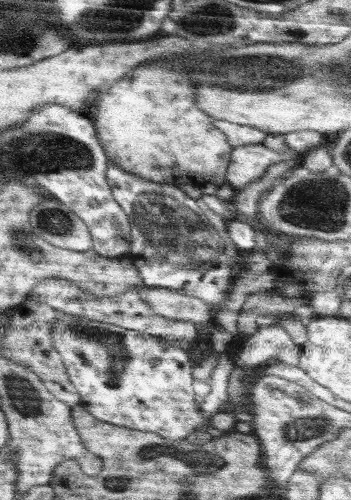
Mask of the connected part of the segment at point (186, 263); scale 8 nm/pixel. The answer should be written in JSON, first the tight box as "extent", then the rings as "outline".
{"extent":[106,160,237,307],"outline":[[[108,160],[106,178],[112,196],[130,220],[132,242],[129,254],[140,273],[141,282],[150,289],[179,291],[219,307],[233,286],[232,272],[237,272],[237,266],[232,266],[226,258],[224,240],[209,223],[196,199],[170,184],[134,178],[112,160]]]}

